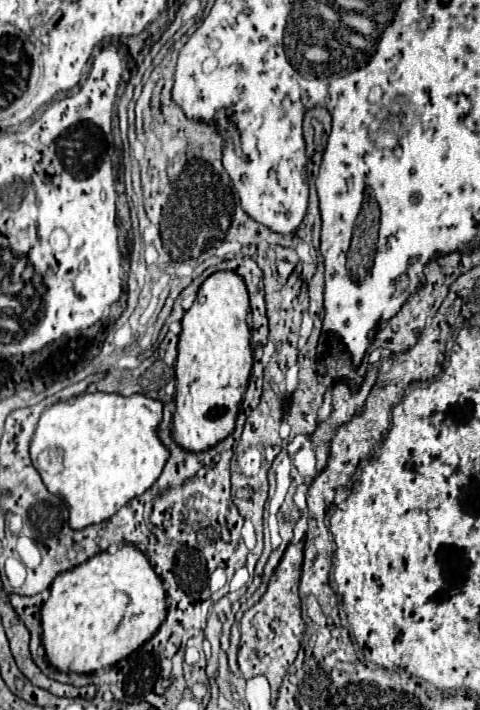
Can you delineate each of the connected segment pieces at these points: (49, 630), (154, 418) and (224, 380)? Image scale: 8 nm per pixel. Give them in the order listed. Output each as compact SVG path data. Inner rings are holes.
M126 544L118 550L106 550L84 564L60 572L50 586L50 598L42 604L42 644L50 664L62 672L96 672L130 656L146 644L166 620L166 590L160 576L150 566L144 552Z
M80 394L72 400L56 402L46 408L38 420L34 440L30 446L30 456L34 468L42 476L50 494L66 498L70 506L70 528L82 530L92 524L100 524L114 516L126 502L144 494L162 474L164 464L168 462L168 448L164 448L158 426L160 426L162 404L144 394Z
M216 272L200 286L198 296L190 310L182 318L182 334L178 342L178 360L176 360L176 412L172 420L174 440L190 452L202 452L216 446L220 440L234 432L236 416L240 402L248 388L248 378L252 372L252 346L250 346L250 328L246 316L250 312L250 300L244 280L236 272Z

